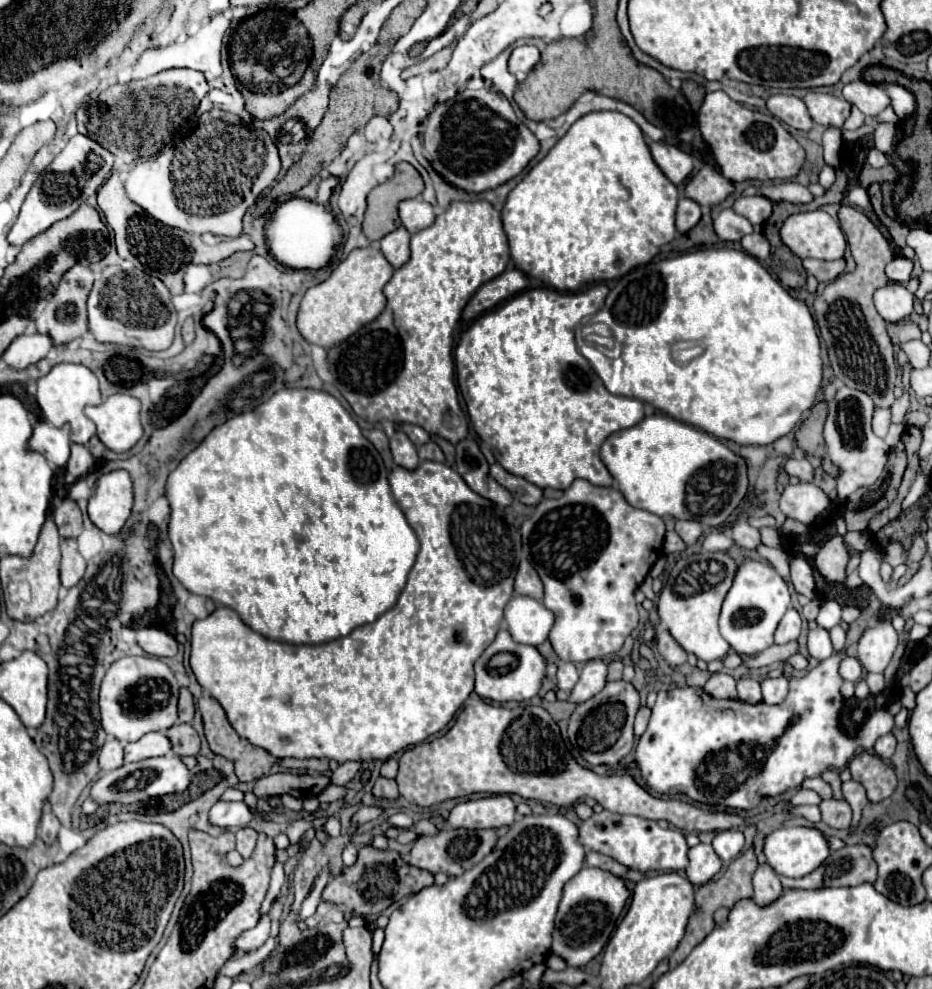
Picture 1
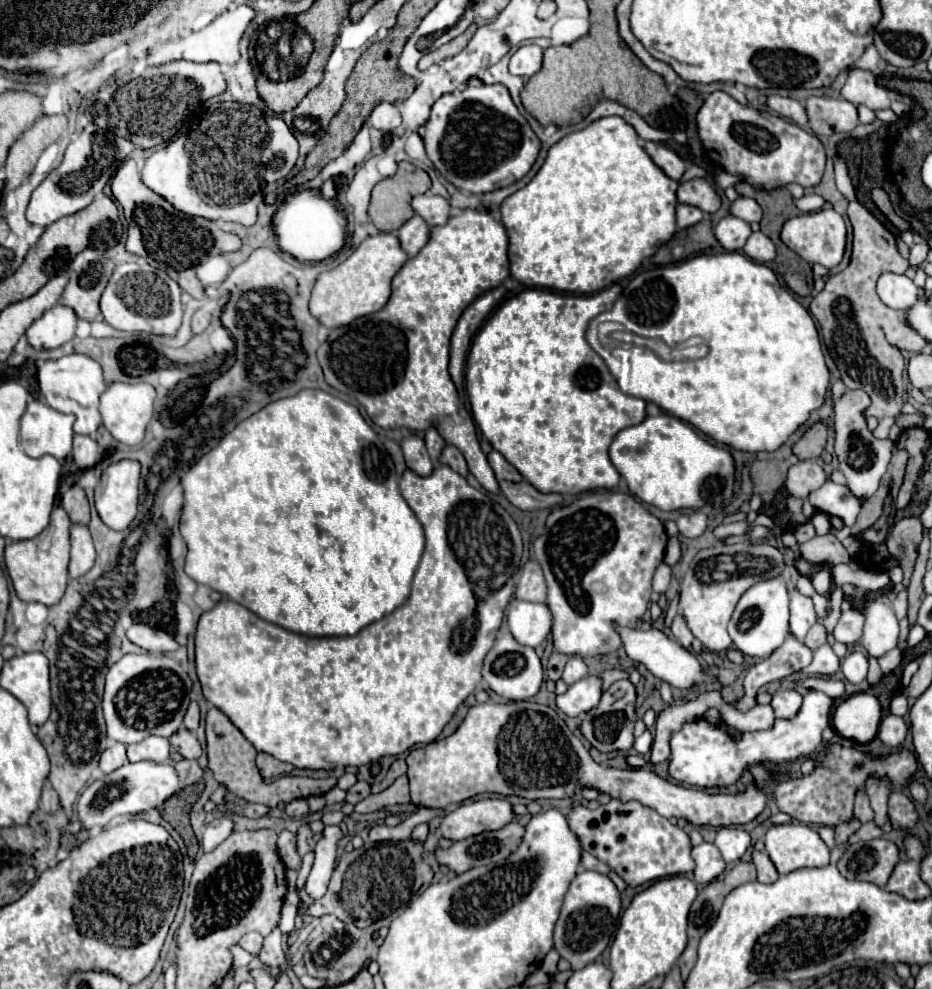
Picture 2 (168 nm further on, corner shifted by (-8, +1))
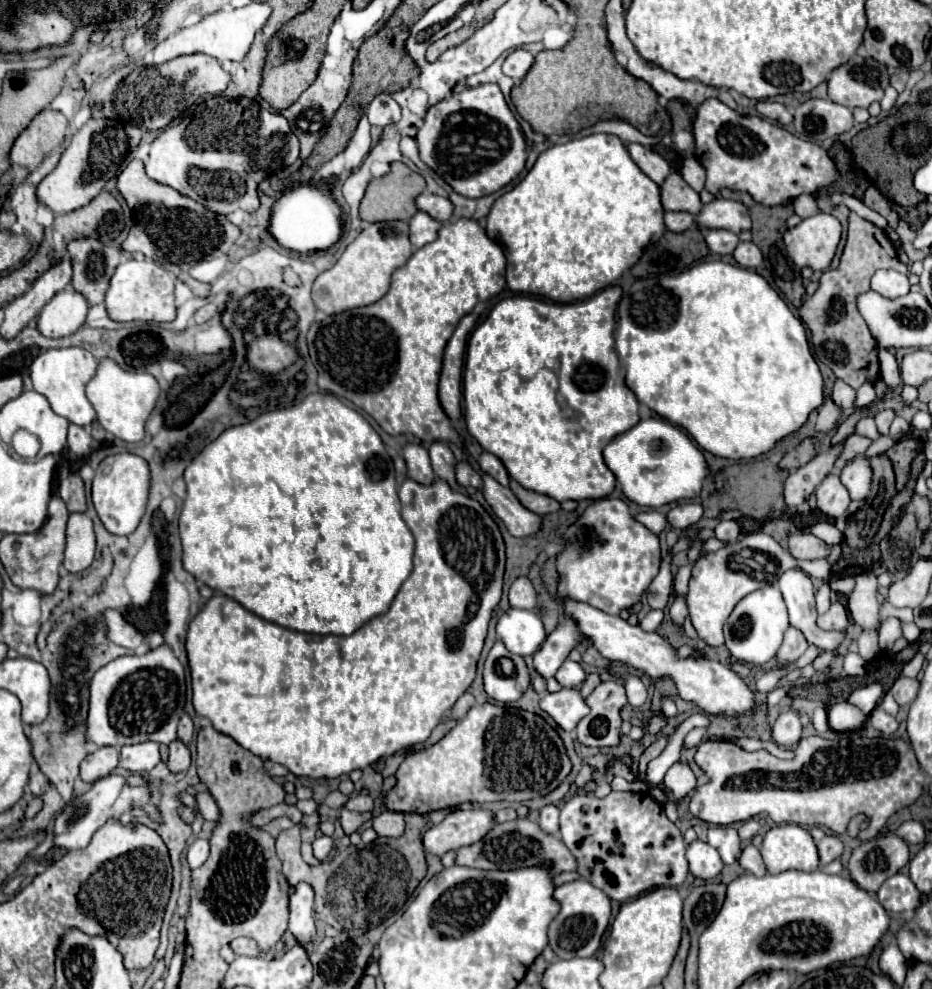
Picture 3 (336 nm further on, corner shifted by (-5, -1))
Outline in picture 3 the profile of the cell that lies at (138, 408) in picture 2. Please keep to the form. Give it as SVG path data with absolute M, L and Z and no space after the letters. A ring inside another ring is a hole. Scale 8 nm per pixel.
M102 359L102 363L98 363L96 377L86 387L86 395L96 409L100 425L126 443L138 443L144 439L144 423L154 409L158 393L160 389L152 375L126 373L112 359Z

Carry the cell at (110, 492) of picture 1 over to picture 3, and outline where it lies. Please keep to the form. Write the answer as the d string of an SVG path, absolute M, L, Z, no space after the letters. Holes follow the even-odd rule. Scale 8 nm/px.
M132 453L110 455L98 465L92 481L92 503L100 521L110 533L130 535L138 527L148 499L148 473L148 463Z

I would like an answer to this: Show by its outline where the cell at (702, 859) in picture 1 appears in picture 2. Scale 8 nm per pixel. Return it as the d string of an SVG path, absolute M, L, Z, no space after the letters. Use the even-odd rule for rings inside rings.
M701 843L693 847L691 857L695 861L695 881L707 885L725 871L725 861L713 843Z

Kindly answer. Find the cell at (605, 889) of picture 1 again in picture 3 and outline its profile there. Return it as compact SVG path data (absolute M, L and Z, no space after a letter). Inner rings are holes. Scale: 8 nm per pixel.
M576 879L570 883L564 883L556 887L554 899L560 901L560 913L556 919L550 923L548 929L548 939L552 951L560 959L574 959L574 957L592 957L602 943L602 935L610 923L610 897L602 891L596 889L590 881Z

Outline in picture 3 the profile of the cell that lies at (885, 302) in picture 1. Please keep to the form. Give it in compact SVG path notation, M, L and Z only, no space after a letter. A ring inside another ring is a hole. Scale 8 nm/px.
M880 269L872 277L872 291L880 293L882 297L888 297L888 299L904 297L910 291L908 275L898 273L894 269Z

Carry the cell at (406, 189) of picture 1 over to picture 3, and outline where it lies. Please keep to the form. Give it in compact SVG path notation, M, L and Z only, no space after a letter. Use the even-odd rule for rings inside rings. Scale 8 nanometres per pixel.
M392 163L392 169L390 169L388 175L370 181L370 185L366 189L366 195L362 199L362 205L360 205L360 217L362 217L362 221L368 221L368 223L378 223L378 221L408 221L418 211L414 199L424 191L424 187L426 187L426 181L424 181L422 175L414 173L404 163Z

